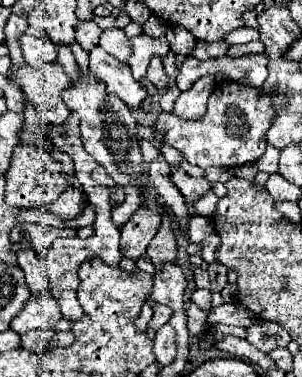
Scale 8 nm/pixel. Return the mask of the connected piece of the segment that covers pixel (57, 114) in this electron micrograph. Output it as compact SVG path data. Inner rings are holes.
M58 63L30 67L24 65L16 79L20 81L24 95L34 103L34 107L42 113L46 123L62 125L70 117L70 109L62 101L62 91L72 85L72 79L62 71Z

